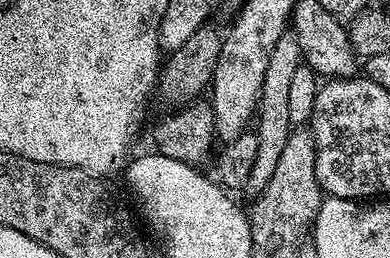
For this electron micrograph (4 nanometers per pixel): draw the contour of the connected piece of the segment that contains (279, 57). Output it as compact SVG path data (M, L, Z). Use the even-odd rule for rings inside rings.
M286 31L279 39L279 43L275 43L275 51L271 51L271 60L267 62L267 72L263 74L261 97L257 100L255 132L259 139L259 151L255 154L255 167L251 167L248 183L250 190L260 191L263 187L267 187L271 174L275 171L276 164L279 163L283 146L287 143L289 134L294 128L287 102L293 76L302 63L303 58L297 36L291 31Z

